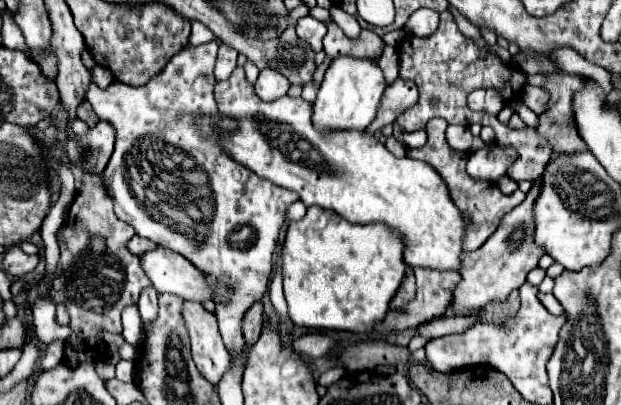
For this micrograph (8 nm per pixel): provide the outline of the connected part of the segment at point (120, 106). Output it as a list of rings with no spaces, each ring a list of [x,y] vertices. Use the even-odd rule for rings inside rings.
[[[218,43],[184,47],[146,85],[134,87],[114,81],[102,89],[90,81],[86,89],[86,101],[90,101],[94,113],[102,121],[108,121],[116,131],[116,147],[102,173],[108,195],[114,201],[116,215],[132,225],[140,237],[148,237],[156,245],[184,255],[190,263],[200,267],[200,271],[212,275],[212,279],[228,279],[228,283],[236,283],[236,287],[240,287],[232,303],[216,303],[216,317],[226,347],[244,349],[246,343],[242,339],[240,319],[244,317],[244,311],[254,301],[260,301],[268,289],[276,241],[280,237],[286,211],[298,199],[298,195],[268,183],[258,175],[252,175],[252,171],[240,167],[240,163],[224,155],[220,147],[216,147],[210,139],[204,139],[196,129],[194,117],[216,113],[216,101],[212,93],[216,82],[213,73],[216,55]]]

